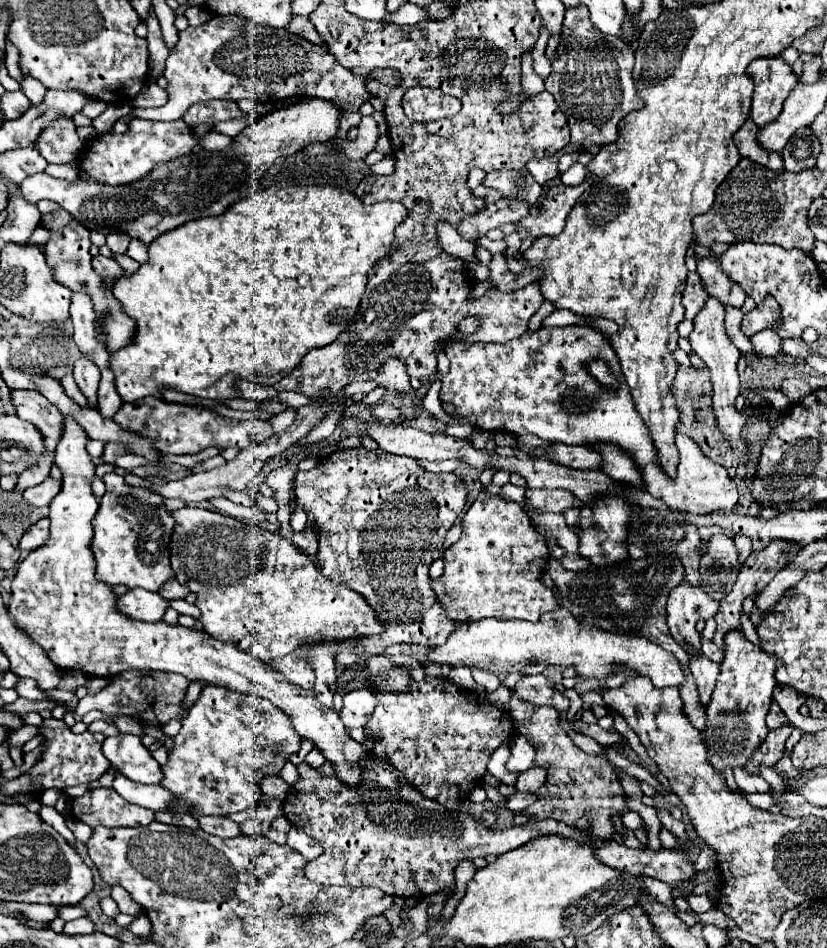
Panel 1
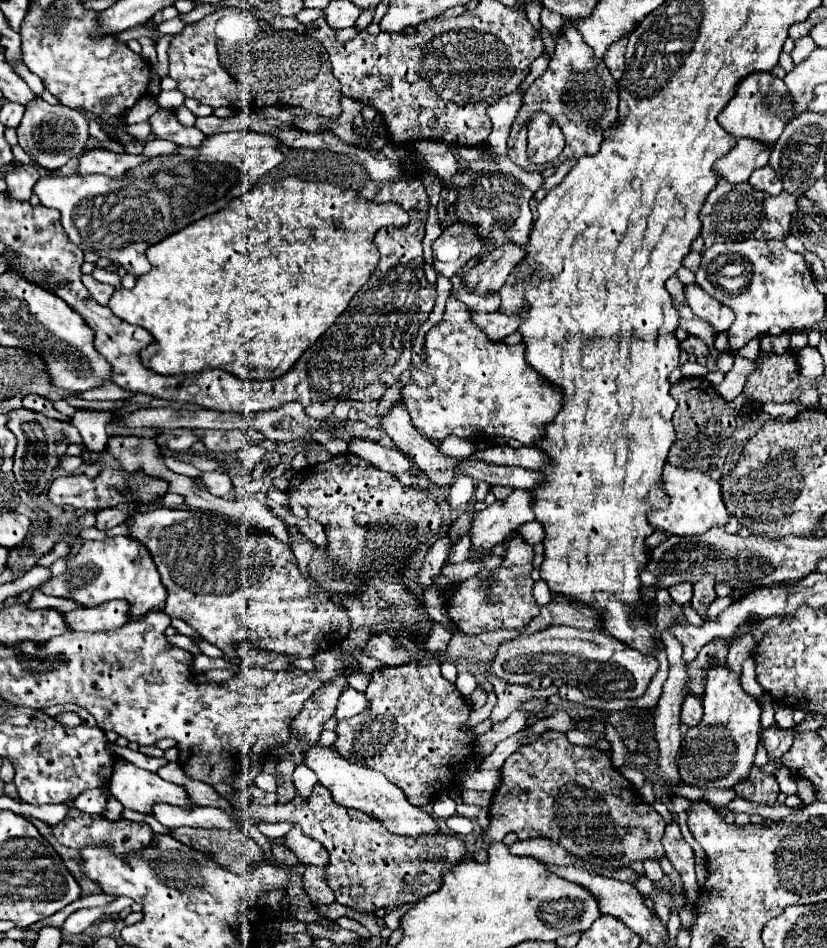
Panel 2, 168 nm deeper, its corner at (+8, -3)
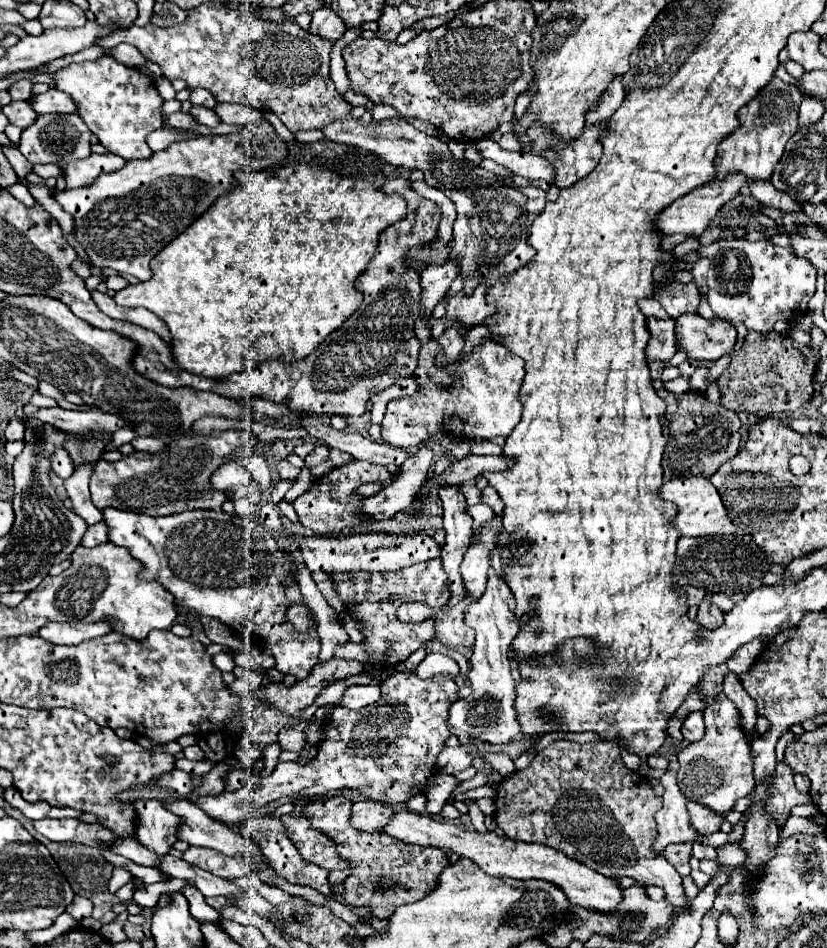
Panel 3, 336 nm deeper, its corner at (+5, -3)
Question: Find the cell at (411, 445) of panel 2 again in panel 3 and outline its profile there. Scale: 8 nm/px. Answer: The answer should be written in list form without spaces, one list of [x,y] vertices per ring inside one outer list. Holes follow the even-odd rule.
[[[438,487],[438,497],[444,505],[444,531],[446,531],[446,543],[442,547],[442,567],[448,575],[448,587],[450,597],[464,597],[466,587],[460,579],[460,563],[464,559],[464,553],[470,547],[470,527],[472,517],[466,515],[466,501],[460,495],[458,487]]]

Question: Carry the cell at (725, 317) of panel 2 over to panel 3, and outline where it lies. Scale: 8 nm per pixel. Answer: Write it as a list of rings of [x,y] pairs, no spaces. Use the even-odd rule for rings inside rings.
[[[682,315],[676,321],[676,347],[692,361],[718,361],[734,351],[736,329],[726,321]]]

